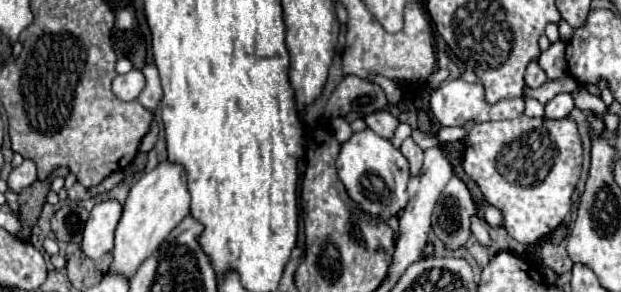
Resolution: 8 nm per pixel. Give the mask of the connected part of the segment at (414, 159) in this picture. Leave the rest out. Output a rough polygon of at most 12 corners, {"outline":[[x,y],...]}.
{"outline":[[405,138],[401,144],[403,156],[411,164],[411,174],[415,176],[423,164],[423,150]]}

